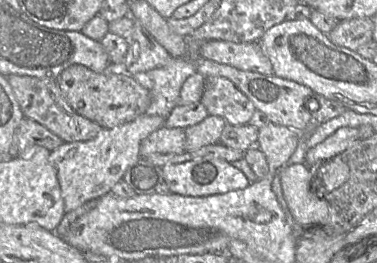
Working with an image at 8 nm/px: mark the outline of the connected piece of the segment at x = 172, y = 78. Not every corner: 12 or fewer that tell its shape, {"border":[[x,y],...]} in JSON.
{"border":[[173,58],[146,72],[153,81],[144,114],[167,118],[185,80],[196,73],[189,58]]}

